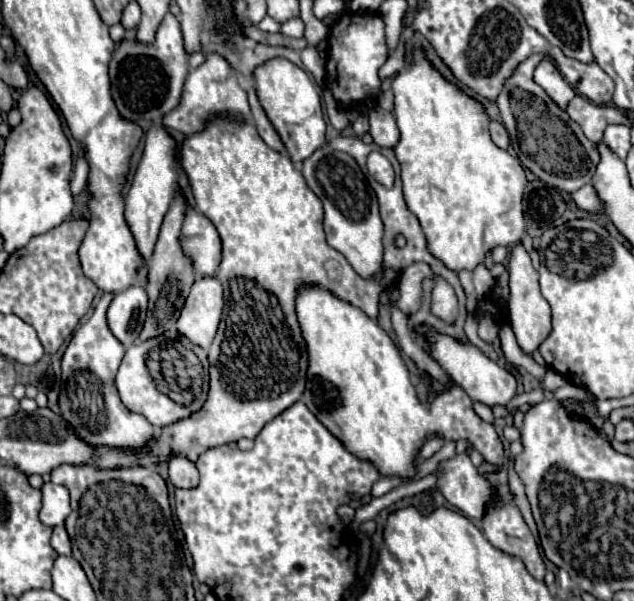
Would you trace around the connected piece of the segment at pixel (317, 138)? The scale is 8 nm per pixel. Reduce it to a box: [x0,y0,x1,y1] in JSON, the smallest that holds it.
[257,59,325,163]

